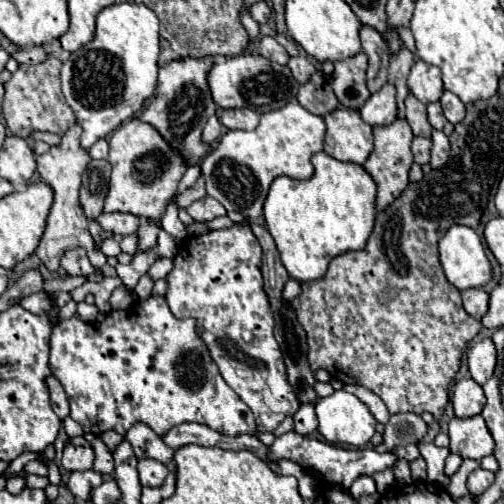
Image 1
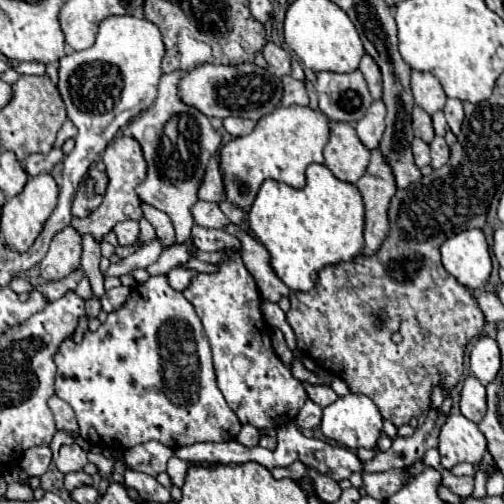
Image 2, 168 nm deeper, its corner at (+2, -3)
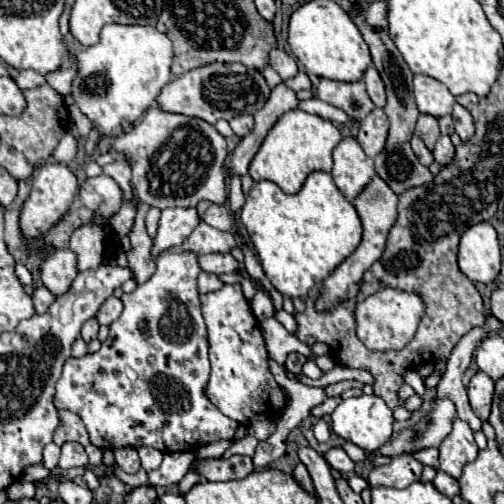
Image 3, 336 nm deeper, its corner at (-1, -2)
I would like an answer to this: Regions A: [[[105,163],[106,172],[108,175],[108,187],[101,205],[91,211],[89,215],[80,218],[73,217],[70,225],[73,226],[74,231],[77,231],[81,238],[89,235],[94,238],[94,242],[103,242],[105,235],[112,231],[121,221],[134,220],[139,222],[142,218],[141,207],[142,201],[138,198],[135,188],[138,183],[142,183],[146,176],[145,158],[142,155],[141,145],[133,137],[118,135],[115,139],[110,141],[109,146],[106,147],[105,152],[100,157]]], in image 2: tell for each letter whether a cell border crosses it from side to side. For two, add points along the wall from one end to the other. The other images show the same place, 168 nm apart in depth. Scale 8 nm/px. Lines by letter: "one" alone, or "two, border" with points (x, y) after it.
A: one

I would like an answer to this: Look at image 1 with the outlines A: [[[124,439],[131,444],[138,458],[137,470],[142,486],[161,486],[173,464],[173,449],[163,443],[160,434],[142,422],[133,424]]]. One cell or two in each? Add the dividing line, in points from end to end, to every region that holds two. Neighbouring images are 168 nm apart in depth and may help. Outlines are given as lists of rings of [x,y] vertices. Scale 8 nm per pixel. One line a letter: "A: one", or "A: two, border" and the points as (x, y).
A: two, border (138, 459), (143, 456), (151, 457), (169, 466)

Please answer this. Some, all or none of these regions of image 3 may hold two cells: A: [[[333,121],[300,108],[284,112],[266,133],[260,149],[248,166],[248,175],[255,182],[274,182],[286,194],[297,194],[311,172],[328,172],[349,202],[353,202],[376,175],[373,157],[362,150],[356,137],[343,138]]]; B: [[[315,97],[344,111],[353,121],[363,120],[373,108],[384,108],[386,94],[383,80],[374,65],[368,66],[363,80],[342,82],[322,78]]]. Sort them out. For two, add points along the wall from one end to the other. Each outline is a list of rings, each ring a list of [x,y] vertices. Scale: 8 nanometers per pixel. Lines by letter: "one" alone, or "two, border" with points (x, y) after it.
A: two, border (342, 137), (331, 152), (332, 165), (329, 173)
B: two, border (363, 80), (367, 95), (375, 106)

